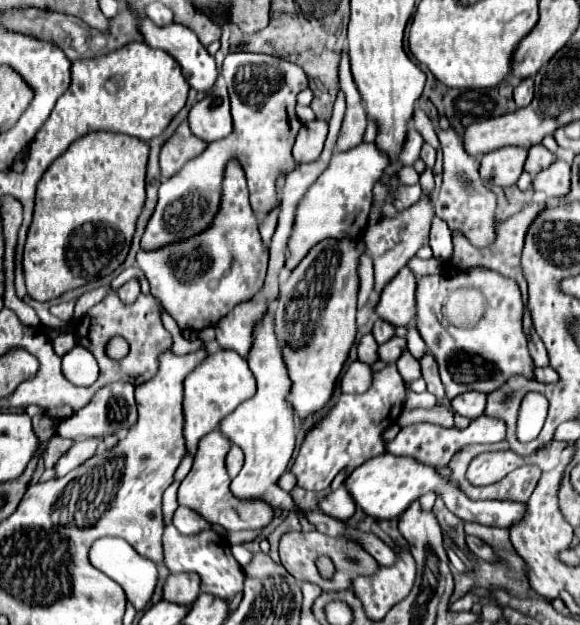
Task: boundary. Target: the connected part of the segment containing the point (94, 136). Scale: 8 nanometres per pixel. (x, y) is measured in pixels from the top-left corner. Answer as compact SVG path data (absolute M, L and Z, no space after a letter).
M89 132L43 174L23 254L27 292L33 300L59 298L123 264L145 204L149 150L149 142L127 134Z

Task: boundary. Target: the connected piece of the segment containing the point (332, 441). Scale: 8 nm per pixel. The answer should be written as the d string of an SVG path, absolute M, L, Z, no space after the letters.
M395 364L375 370L373 384L365 394L343 394L321 424L307 434L301 446L301 452L291 468L291 472L297 476L297 486L313 492L327 490L339 472L351 474L369 458L385 454L383 432L397 422L399 414L403 412L403 404L405 382Z

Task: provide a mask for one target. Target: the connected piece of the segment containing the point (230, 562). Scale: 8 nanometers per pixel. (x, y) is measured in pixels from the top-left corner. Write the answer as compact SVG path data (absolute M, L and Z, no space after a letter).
M165 526L163 532L163 550L165 550L165 566L171 572L197 572L201 576L201 592L231 600L237 592L243 590L243 568L233 558L229 542L221 538L215 530L205 530L193 536L183 536L175 526Z

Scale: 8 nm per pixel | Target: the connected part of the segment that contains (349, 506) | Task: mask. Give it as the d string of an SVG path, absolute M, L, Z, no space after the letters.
M341 486L335 492L331 492L329 496L325 496L319 502L319 508L321 508L321 512L325 512L337 520L349 520L357 510L357 506L345 486Z

